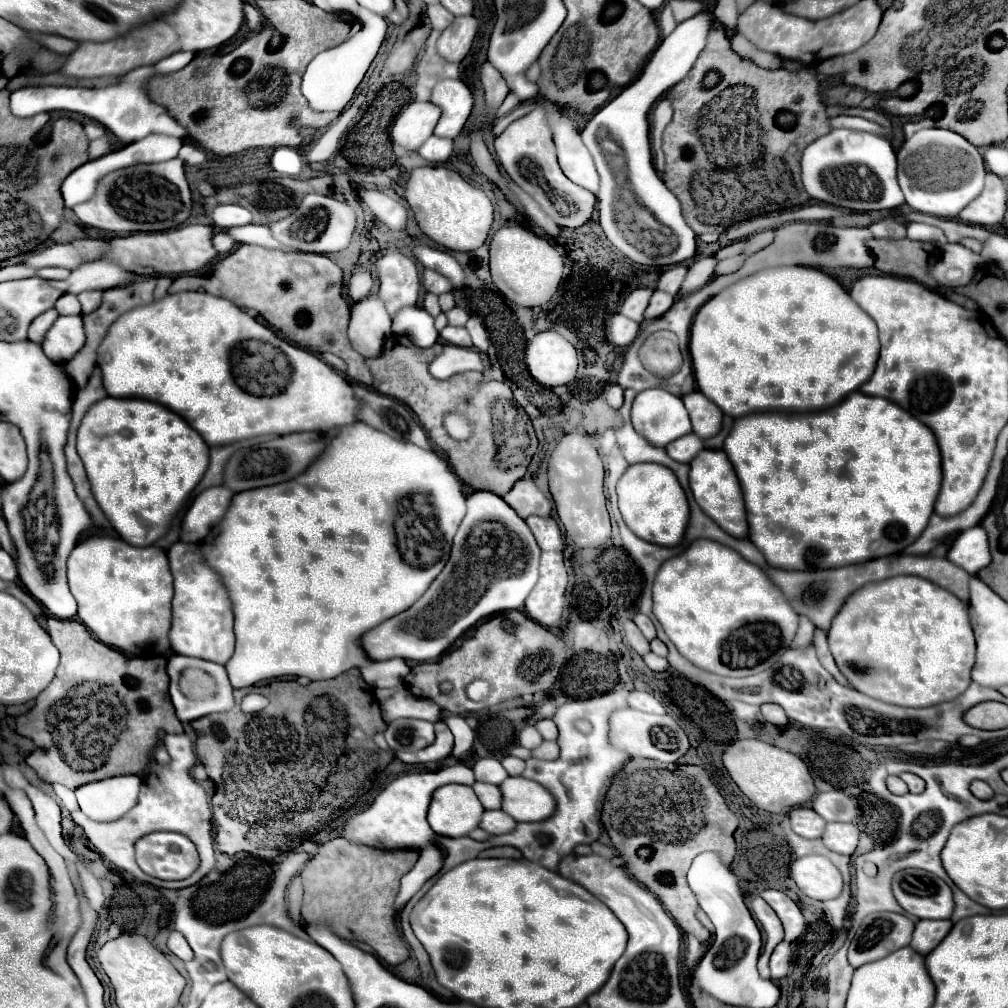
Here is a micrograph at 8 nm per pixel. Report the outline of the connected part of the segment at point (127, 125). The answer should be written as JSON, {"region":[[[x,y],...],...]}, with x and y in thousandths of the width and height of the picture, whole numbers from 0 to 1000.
{"region":[[[129,72],[123,74],[117,82],[99,86],[99,88],[85,88],[85,86],[22,86],[12,92],[12,112],[16,116],[32,116],[38,112],[50,110],[75,110],[81,112],[105,128],[109,128],[121,142],[139,140],[149,134],[149,130],[169,130],[167,134],[185,136],[185,128],[177,124],[163,106],[149,100],[143,86],[129,86]]]}

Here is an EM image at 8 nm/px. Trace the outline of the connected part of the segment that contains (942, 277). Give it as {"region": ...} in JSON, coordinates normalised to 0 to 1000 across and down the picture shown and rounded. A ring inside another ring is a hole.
{"region":[[[940,241],[935,247],[935,257],[925,265],[925,275],[933,283],[946,287],[952,283],[960,283],[972,263],[976,263],[976,257],[970,251],[950,241]]]}

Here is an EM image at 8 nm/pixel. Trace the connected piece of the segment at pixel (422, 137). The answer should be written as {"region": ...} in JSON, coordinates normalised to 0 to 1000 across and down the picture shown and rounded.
{"region":[[[407,102],[391,120],[387,134],[391,142],[399,144],[405,150],[413,150],[433,126],[433,118],[437,118],[437,106],[431,102]]]}

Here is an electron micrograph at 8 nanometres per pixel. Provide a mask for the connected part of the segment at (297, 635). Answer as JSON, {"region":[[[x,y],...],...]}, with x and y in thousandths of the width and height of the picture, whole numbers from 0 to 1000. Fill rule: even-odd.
{"region":[[[355,418],[351,422],[333,426],[329,436],[325,438],[325,443],[323,443],[321,451],[313,459],[310,459],[294,475],[284,477],[284,479],[258,483],[254,487],[240,487],[240,489],[232,491],[230,503],[226,507],[224,517],[218,523],[214,523],[200,537],[200,549],[202,549],[204,557],[220,570],[220,576],[222,576],[222,580],[226,584],[226,590],[230,594],[230,600],[232,600],[234,646],[232,646],[230,654],[224,658],[224,666],[226,666],[226,672],[228,672],[228,678],[230,678],[232,684],[248,682],[256,676],[272,674],[272,672],[284,672],[284,670],[306,672],[310,676],[315,676],[315,674],[335,672],[337,668],[341,668],[345,664],[351,664],[351,662],[355,662],[357,666],[361,666],[361,662],[365,662],[365,650],[361,648],[359,638],[357,638],[359,630],[363,626],[367,626],[369,622],[377,620],[381,614],[387,614],[389,610],[395,610],[397,606],[409,602],[413,598],[413,594],[417,594],[421,590],[421,586],[427,582],[427,578],[435,572],[435,568],[438,566],[438,563],[442,559],[440,555],[437,555],[437,559],[433,559],[433,563],[412,563],[405,561],[395,547],[391,526],[391,518],[396,510],[395,501],[399,494],[408,493],[412,490],[422,491],[425,497],[429,499],[429,503],[433,503],[433,515],[437,515],[437,527],[440,527],[440,539],[448,539],[448,533],[452,531],[452,525],[454,525],[456,517],[462,511],[460,477],[450,467],[450,463],[429,445],[417,445],[409,439],[389,436],[387,432],[381,432],[379,428],[369,426],[363,420]]]}

